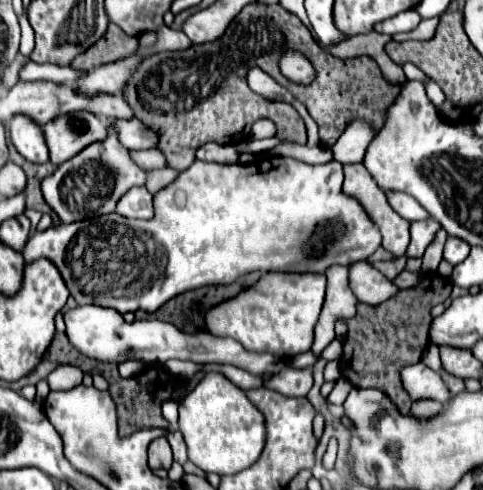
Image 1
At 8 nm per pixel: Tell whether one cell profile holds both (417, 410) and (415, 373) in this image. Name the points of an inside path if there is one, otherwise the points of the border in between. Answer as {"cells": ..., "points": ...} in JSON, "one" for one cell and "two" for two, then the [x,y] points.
{"cells":"two","points":[[411,401],[416,401],[419,399],[434,399],[439,400],[441,403],[444,404]]}

